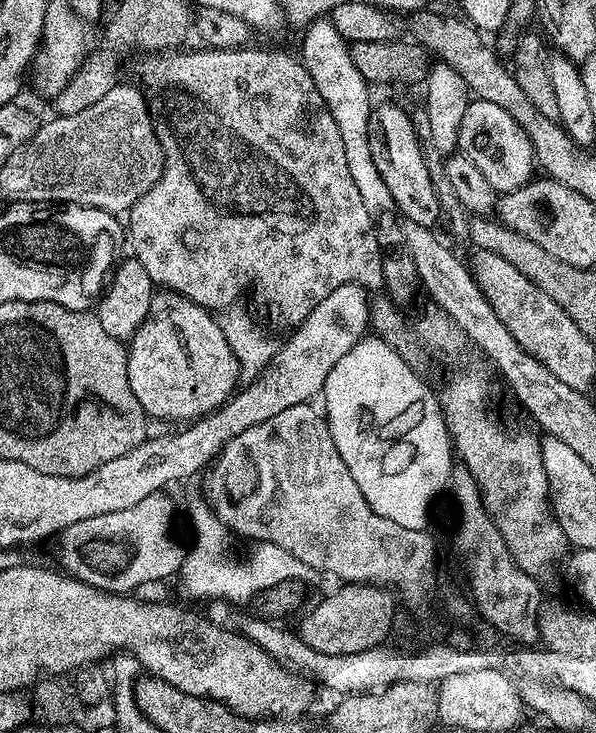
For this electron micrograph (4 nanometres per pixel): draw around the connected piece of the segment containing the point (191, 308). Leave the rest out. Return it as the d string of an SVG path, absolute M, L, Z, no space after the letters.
M160 290L153 295L142 326L138 326L127 345L130 390L134 390L134 398L142 402L142 410L153 421L198 420L216 408L223 408L237 391L236 380L241 379L240 364L234 358L234 350L230 350L226 342L221 321L212 316L215 315L209 309L198 306L177 292Z

